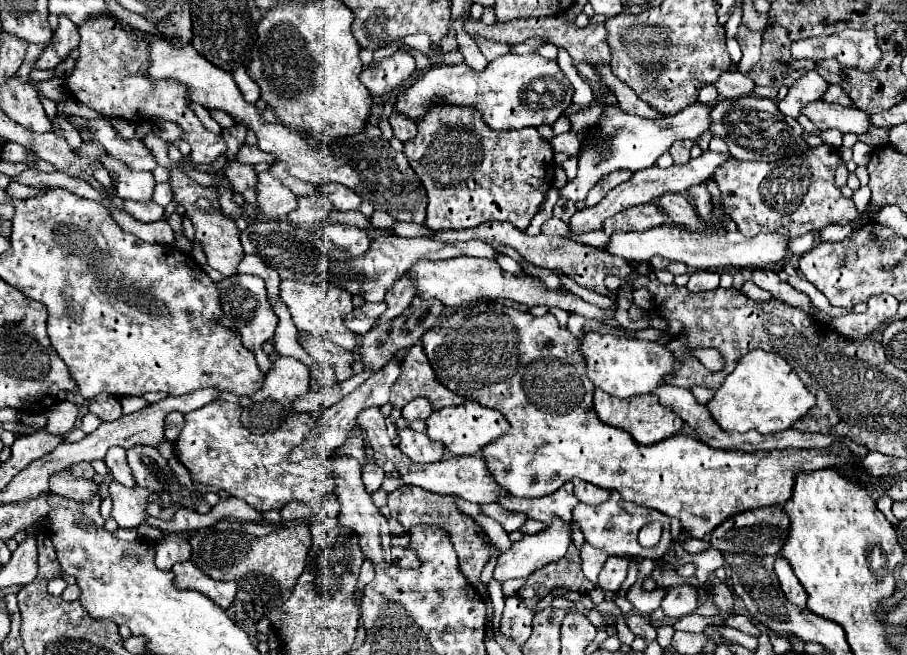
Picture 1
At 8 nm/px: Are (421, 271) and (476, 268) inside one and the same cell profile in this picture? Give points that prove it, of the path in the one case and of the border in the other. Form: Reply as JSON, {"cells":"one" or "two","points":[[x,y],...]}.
{"cells":"one","points":[[449,268]]}

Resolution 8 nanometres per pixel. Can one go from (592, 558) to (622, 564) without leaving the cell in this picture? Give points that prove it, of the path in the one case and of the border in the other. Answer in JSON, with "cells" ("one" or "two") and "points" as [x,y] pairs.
{"cells":"two","points":[[598,588],[598,575],[600,575],[602,567],[604,567],[606,561],[609,559],[610,556]]}

